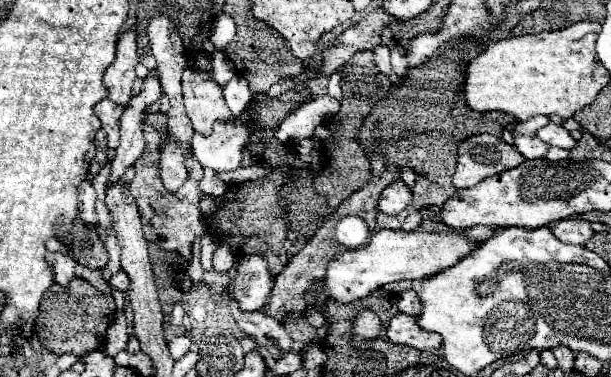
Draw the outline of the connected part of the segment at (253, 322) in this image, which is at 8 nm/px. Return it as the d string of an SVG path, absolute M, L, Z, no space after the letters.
M230 298L230 314L248 336L252 336L258 344L268 346L274 358L290 350L292 340L286 334L284 326L276 322L272 316L264 314L264 310L254 310L252 314L244 314L244 310L240 310L240 306L236 306L236 302L232 302Z

